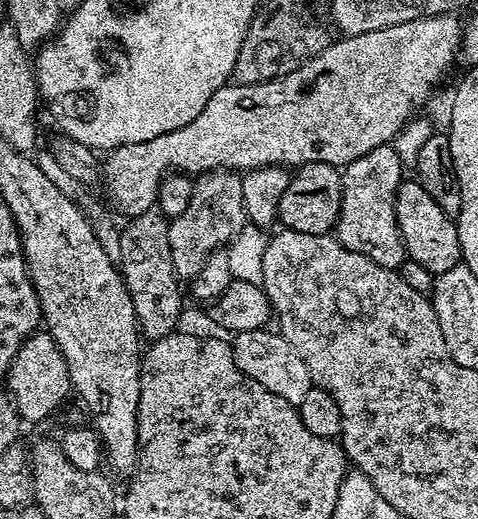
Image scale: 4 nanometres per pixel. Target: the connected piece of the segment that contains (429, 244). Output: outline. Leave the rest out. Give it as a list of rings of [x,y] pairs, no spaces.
[[[405,179],[400,182],[398,195],[396,196],[396,218],[398,219],[398,231],[404,240],[405,254],[411,260],[422,263],[422,267],[426,267],[426,271],[437,275],[449,271],[455,265],[461,264],[460,240],[458,239],[455,220],[448,217],[446,211],[442,211],[442,207],[438,207],[438,203],[434,203],[434,199],[430,199],[429,193],[426,192],[426,187],[422,187],[419,181]]]

